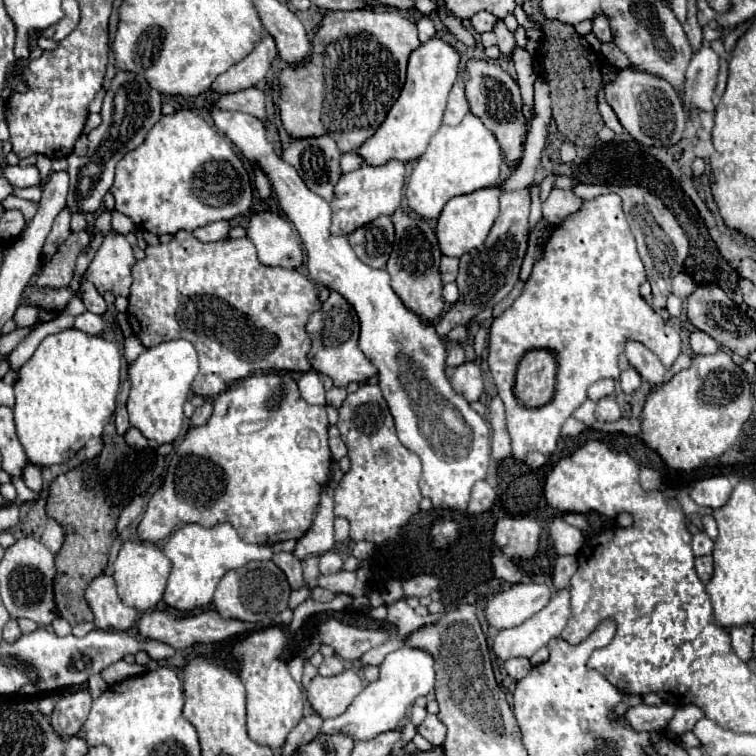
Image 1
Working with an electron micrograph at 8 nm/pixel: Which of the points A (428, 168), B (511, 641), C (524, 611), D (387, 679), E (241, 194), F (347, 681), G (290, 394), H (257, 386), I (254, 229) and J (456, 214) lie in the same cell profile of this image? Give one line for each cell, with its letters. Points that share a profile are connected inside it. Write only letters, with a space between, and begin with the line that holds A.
A
B
C
D
E
F
G H
I
J

